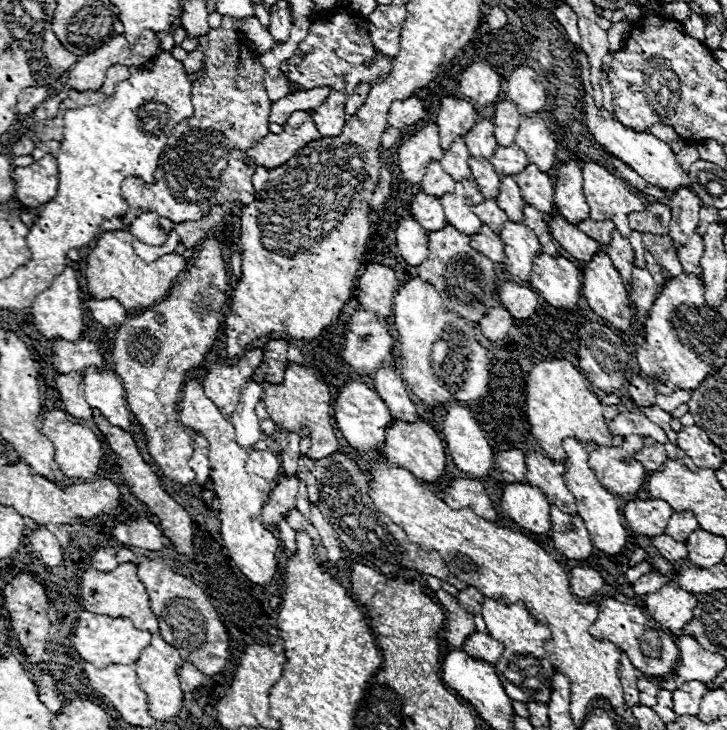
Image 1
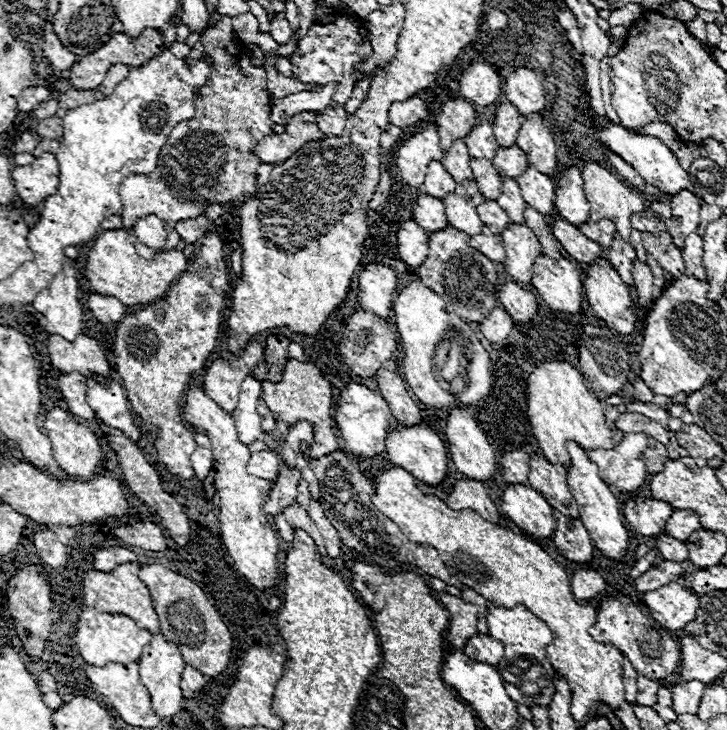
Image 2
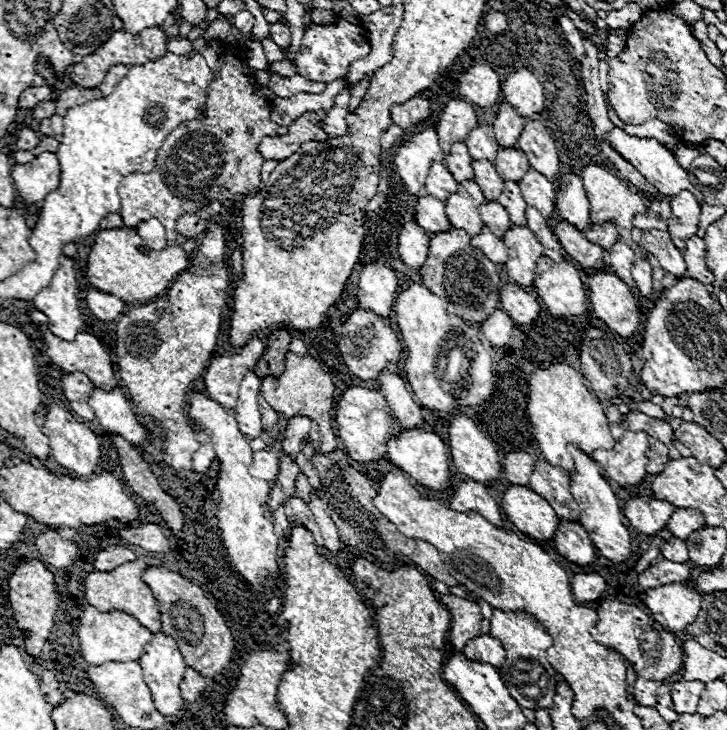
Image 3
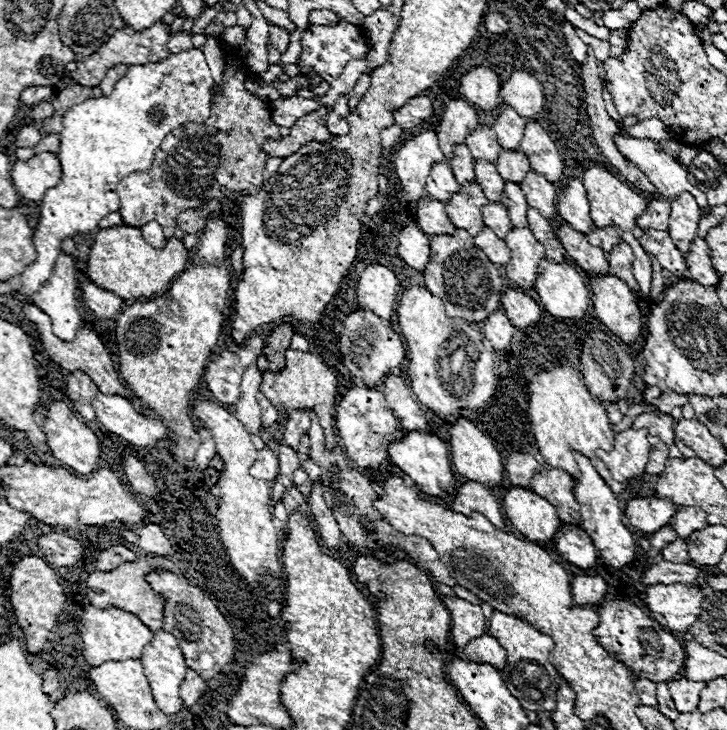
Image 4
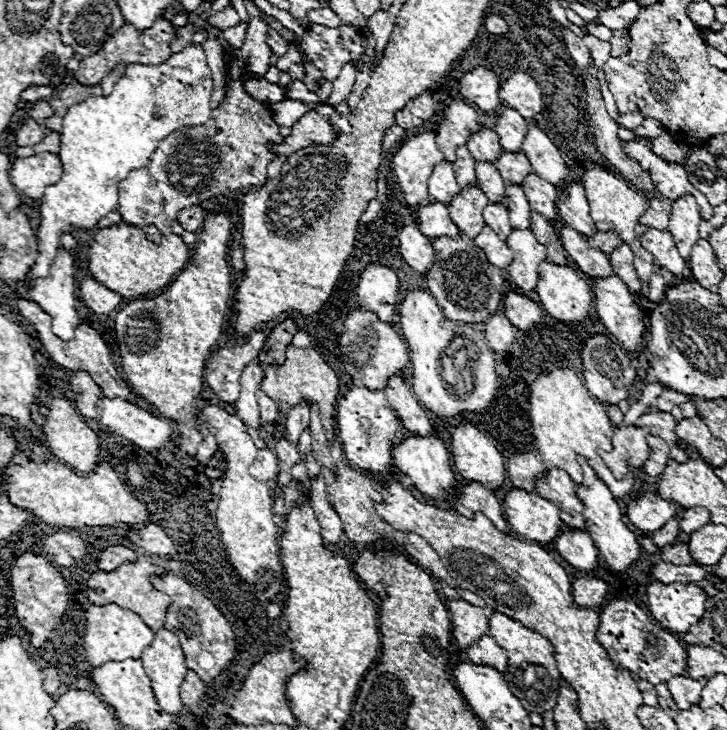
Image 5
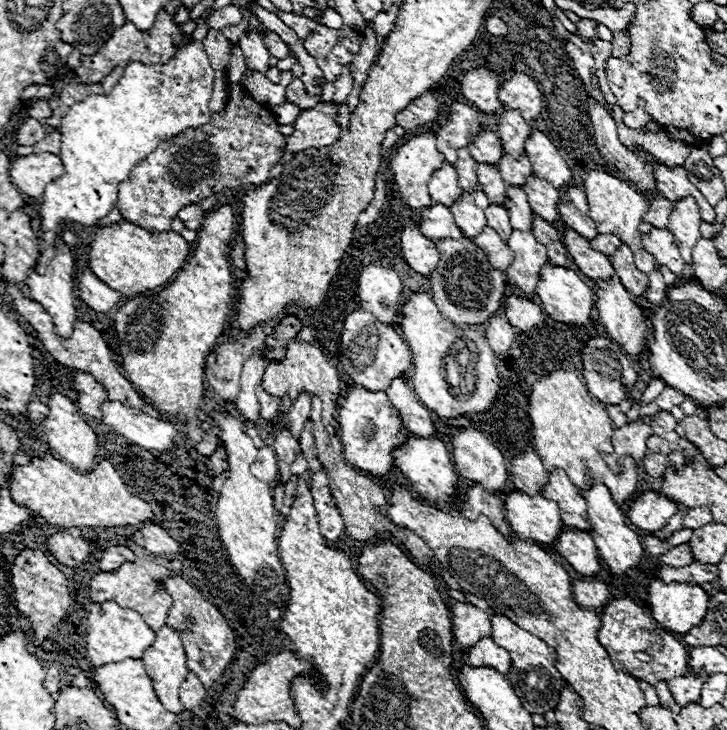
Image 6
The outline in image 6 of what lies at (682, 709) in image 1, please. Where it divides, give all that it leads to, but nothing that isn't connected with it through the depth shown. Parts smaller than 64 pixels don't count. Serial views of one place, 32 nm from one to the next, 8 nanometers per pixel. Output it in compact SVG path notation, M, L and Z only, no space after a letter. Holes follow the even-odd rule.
M686 674L686 676L678 676L678 678L668 680L668 688L670 688L674 700L678 702L678 706L684 708L690 702L700 700L700 690L702 690L704 682L706 682L704 674L700 678L694 678L692 674Z

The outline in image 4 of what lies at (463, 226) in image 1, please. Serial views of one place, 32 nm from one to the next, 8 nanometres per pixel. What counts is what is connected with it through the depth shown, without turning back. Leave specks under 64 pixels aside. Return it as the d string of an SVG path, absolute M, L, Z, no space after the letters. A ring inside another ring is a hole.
M466 182L460 190L446 202L446 214L456 228L464 228L470 236L476 236L482 228L480 208L486 204L486 196L476 182Z

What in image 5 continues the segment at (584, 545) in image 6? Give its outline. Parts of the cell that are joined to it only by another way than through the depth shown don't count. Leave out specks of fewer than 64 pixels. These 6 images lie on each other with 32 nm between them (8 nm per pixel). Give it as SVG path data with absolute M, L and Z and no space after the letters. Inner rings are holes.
M564 526L554 538L556 550L562 558L566 558L574 568L582 572L592 572L598 566L598 550L592 538L580 528Z

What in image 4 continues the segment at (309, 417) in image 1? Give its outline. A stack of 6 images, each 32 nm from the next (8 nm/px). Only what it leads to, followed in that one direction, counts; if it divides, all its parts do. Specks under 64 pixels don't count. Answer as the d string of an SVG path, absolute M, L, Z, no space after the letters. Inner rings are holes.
M288 350L286 352L286 366L282 372L274 374L274 372L266 372L262 386L260 386L262 394L274 404L274 408L284 410L286 414L294 412L294 410L308 410L314 412L320 420L322 432L324 432L324 440L326 440L326 448L334 448L336 446L336 436L334 436L334 396L336 396L336 376L332 374L332 370L314 354L306 352L294 352Z

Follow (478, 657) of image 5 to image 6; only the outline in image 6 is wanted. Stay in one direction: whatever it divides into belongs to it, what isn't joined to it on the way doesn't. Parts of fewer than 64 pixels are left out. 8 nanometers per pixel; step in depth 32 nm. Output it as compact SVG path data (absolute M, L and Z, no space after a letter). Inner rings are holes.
M482 638L466 650L470 664L474 666L492 666L494 670L506 674L510 670L510 656L500 648L492 638Z

